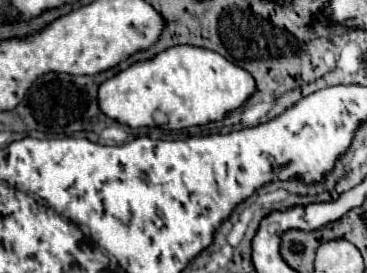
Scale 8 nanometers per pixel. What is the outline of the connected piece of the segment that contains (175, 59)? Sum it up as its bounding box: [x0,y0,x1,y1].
[99,46,253,130]

